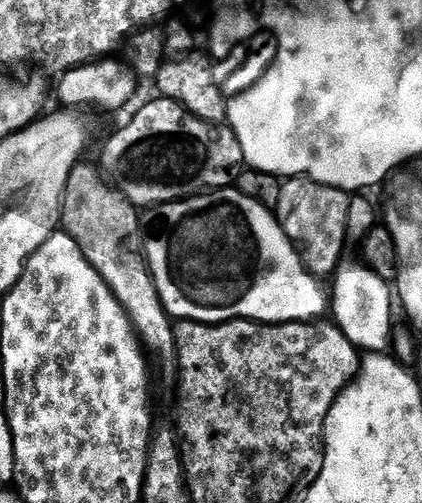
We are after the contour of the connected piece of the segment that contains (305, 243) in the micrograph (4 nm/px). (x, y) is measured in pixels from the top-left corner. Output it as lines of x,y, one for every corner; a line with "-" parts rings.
290,179
282,185
282,194
276,208
278,224
293,241
302,259
305,272
314,277
329,278
343,260
342,245
347,244
346,219
348,197
341,189
329,189
305,179

